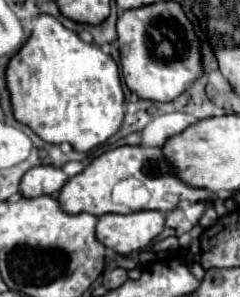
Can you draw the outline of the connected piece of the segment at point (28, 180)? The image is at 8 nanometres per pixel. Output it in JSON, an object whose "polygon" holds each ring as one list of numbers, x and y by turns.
{"polygon":[[38,165,32,167,22,183,20,183,20,193,24,197,40,197,40,195,56,195,64,185,68,177,62,173,60,167,54,165]]}

